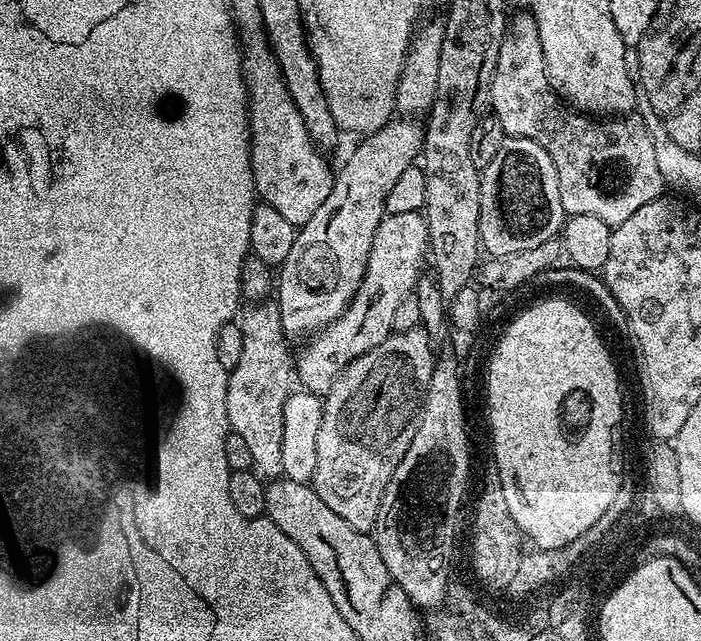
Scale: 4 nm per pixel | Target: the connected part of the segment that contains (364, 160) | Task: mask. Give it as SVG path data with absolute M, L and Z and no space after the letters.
M393 118L377 132L361 139L364 141L349 154L348 161L335 173L330 198L326 198L326 202L322 202L322 206L318 206L318 210L310 214L307 222L299 225L294 246L290 246L290 254L286 254L283 264L278 268L280 317L285 334L293 341L303 341L309 334L323 330L347 310L348 304L354 298L368 265L374 234L386 215L386 194L390 194L390 189L394 182L398 182L402 170L413 167L421 155L424 128L416 123L412 118Z

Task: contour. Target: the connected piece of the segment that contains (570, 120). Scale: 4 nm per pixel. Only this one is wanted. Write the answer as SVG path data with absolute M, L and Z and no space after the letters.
M521 10L517 16L513 15L509 19L502 46L498 50L496 73L492 75L492 85L488 87L491 115L498 118L505 136L530 138L538 142L546 154L550 154L550 162L554 162L554 170L558 174L558 198L562 198L562 206L568 216L594 214L594 218L602 218L602 222L613 226L626 222L626 218L642 210L646 202L659 200L666 188L662 170L658 170L658 154L654 154L650 130L638 114L593 118L566 106L548 86L546 66L540 59L541 54L538 26L531 12Z

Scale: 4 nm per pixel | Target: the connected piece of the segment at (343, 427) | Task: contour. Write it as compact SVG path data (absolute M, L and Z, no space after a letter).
M423 327L393 332L378 342L374 350L366 350L362 358L354 358L354 362L347 364L342 374L338 374L334 386L330 386L327 396L323 397L324 413L322 426L318 426L316 461L310 486L318 498L322 498L334 514L338 514L338 518L350 522L350 526L359 532L371 533L375 529L386 482L390 482L394 466L402 462L402 454L406 454L410 438L414 438L418 413L424 403L424 391L428 389L434 363L430 343L430 337Z

